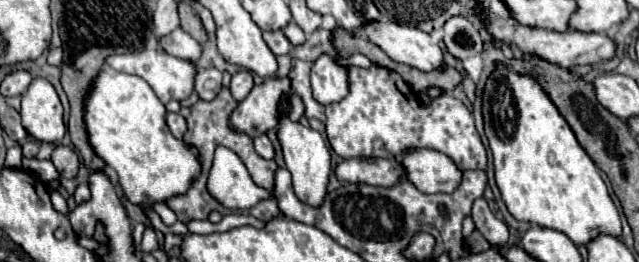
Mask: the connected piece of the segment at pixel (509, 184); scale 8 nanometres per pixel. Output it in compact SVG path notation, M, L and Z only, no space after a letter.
M494 62L494 72L488 76L482 92L482 116L484 132L494 158L496 184L508 212L516 220L558 230L566 234L574 244L586 244L600 232L622 238L620 216L600 176L600 170L586 154L586 150L578 144L572 128L534 76L518 74L508 64Z

